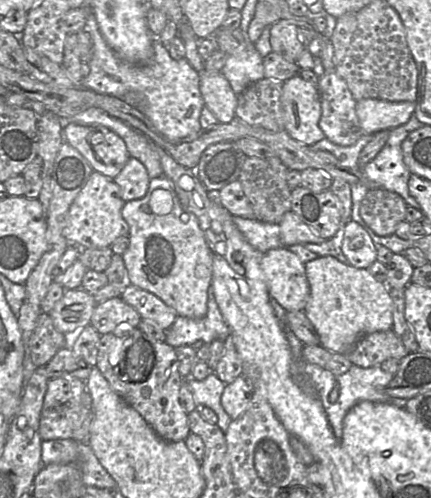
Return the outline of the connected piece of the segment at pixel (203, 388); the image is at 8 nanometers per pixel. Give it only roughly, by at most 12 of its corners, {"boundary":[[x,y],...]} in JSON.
{"boundary":[[214,372],[189,379],[196,405],[211,408],[226,433],[232,421],[221,404],[226,384]]}

